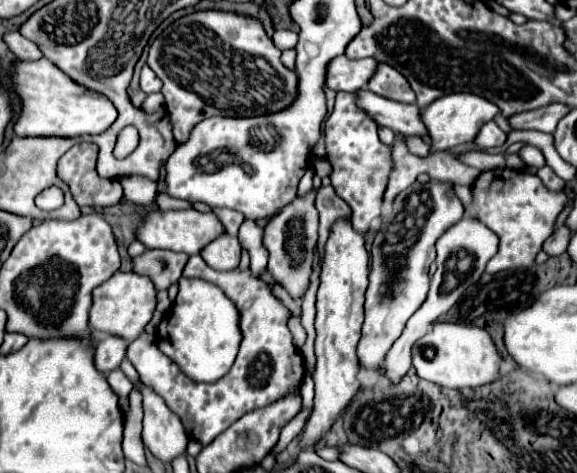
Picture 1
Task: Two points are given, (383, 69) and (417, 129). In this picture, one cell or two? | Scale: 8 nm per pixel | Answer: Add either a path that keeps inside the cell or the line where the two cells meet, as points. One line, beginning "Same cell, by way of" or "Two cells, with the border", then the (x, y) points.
Two cells, with the border (367, 88), (374, 92), (374, 94), (388, 98), (388, 100), (395, 100), (404, 104), (416, 103)

